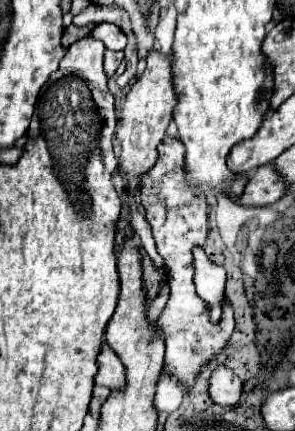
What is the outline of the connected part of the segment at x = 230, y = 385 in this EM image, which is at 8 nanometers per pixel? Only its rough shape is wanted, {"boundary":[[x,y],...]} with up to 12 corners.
{"boundary":[[226,365],[212,371],[208,395],[228,407],[240,401],[242,381]]}

